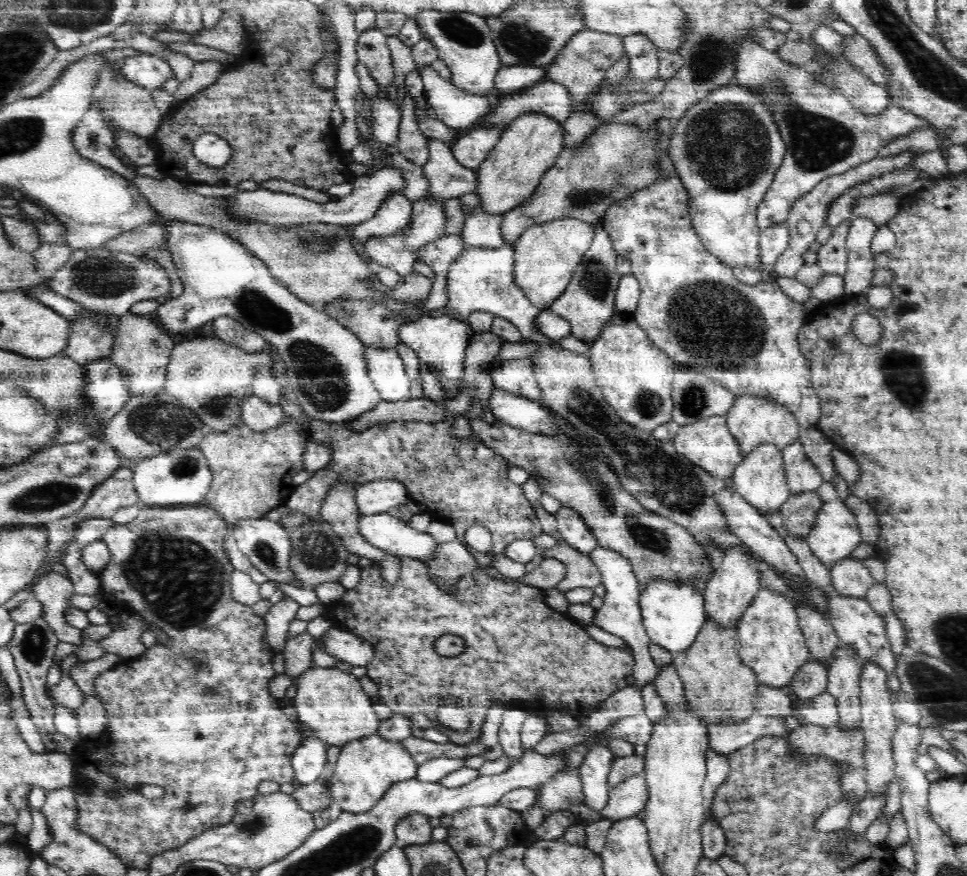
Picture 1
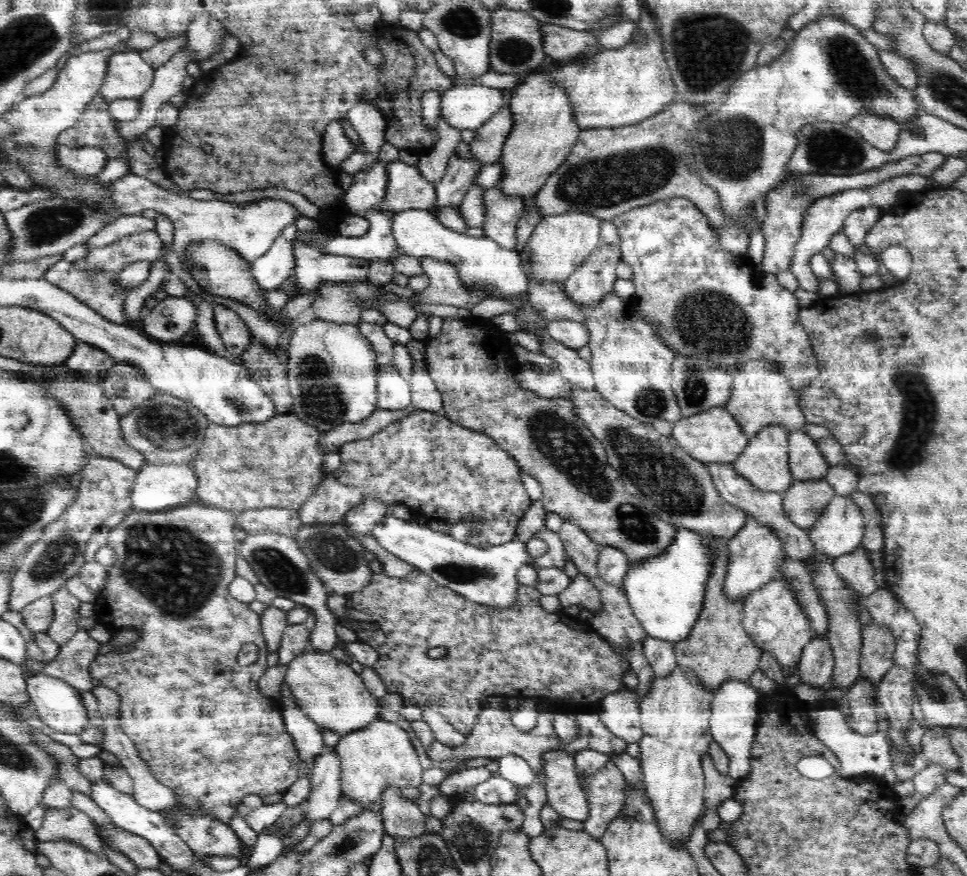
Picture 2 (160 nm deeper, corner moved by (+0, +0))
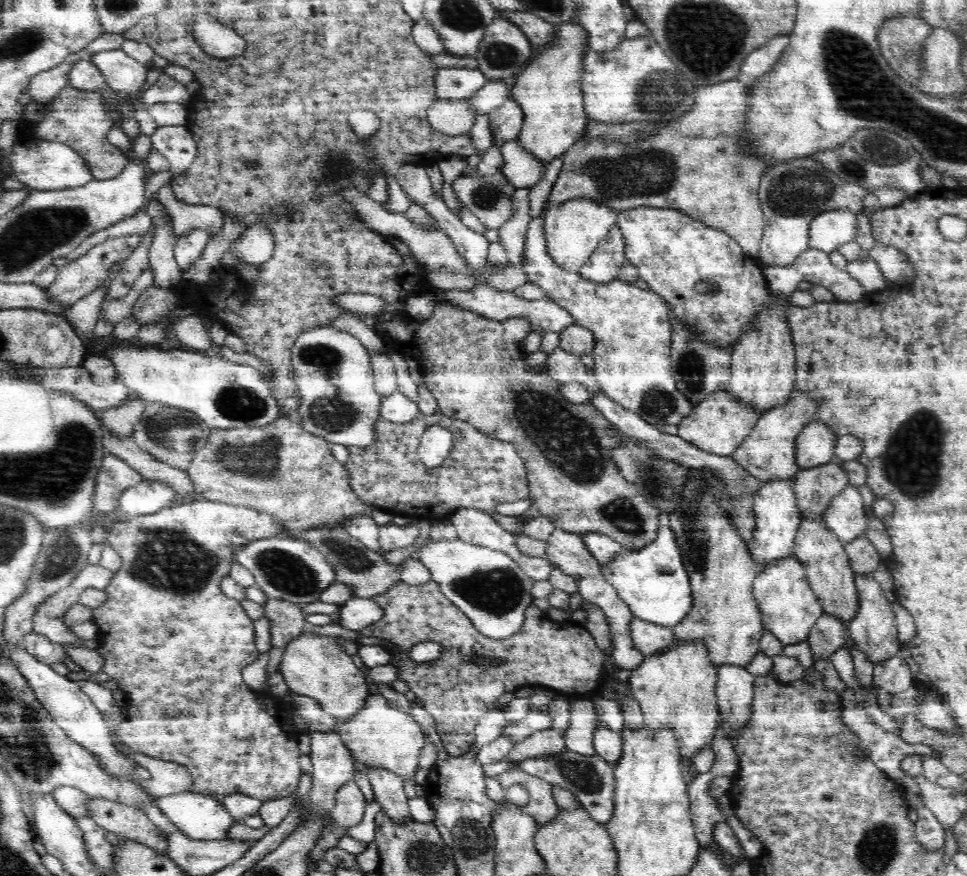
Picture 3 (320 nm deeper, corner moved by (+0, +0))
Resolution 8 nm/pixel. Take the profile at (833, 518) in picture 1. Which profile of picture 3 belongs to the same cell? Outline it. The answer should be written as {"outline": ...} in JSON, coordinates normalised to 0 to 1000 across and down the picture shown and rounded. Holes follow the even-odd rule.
{"outline":[[[874,555],[866,564],[850,589],[854,604],[862,608],[873,623],[895,610],[896,586],[887,556]]]}

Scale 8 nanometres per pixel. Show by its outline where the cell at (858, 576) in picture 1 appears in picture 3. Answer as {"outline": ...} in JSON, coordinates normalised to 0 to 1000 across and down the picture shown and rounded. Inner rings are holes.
{"outline":[[[895,611],[884,614],[873,624],[884,656],[900,656],[911,642],[912,637],[906,624]]]}

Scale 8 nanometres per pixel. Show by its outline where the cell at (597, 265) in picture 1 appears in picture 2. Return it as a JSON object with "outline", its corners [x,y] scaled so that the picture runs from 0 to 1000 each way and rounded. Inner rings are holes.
{"outline":[[[623,252],[618,281],[610,288],[606,298],[583,322],[583,332],[596,348],[613,348],[627,334],[633,333],[638,317],[638,304],[644,298],[641,283],[641,266],[633,252]]]}

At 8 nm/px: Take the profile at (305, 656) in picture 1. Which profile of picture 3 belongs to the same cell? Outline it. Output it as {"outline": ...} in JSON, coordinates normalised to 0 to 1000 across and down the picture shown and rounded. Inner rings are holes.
{"outline":[[[277,682],[272,692],[272,703],[281,711],[279,727],[282,739],[294,741],[300,731],[319,719],[316,703],[306,689]]]}

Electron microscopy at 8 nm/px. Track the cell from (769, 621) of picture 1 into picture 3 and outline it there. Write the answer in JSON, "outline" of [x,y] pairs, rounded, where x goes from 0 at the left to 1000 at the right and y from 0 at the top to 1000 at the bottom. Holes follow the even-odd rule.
{"outline":[[[820,634],[792,645],[780,659],[778,674],[784,686],[789,715],[810,737],[834,733],[844,710],[852,701],[850,688],[838,671],[831,645]]]}

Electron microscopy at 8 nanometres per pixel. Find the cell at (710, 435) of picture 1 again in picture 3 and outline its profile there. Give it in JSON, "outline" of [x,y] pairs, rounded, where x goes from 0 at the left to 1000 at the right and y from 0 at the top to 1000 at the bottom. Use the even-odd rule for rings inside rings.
{"outline":[[[743,445],[729,455],[700,485],[700,497],[726,514],[755,522],[776,495],[787,473],[778,463],[764,459],[755,446]]]}

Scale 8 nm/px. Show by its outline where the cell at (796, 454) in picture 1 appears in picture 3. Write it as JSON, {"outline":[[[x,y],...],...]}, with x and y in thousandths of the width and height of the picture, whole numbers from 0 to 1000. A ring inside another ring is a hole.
{"outline":[[[850,481],[836,483],[823,500],[823,530],[827,537],[862,526],[862,509],[868,498]]]}

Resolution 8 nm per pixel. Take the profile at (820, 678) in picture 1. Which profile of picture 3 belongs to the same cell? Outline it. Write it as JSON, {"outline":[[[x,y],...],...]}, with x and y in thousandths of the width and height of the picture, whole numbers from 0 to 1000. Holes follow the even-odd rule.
{"outline":[[[851,701],[839,719],[835,733],[842,753],[856,752],[867,740],[872,740],[878,728],[878,717],[869,705]]]}

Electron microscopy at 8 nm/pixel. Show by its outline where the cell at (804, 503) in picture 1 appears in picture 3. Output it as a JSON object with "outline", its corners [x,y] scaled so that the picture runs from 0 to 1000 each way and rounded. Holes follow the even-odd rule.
{"outline":[[[858,526],[856,530],[842,533],[841,535],[829,535],[821,546],[821,568],[823,576],[829,586],[830,592],[850,592],[854,581],[858,578],[860,570],[877,555],[877,542],[871,529]]]}

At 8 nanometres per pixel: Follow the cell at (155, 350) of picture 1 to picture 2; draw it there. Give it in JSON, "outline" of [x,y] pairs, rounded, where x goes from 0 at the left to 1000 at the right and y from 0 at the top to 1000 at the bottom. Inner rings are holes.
{"outline":[[[132,413],[119,414],[110,430],[105,432],[110,454],[116,460],[118,469],[126,477],[146,463],[147,459],[161,450],[158,441],[148,432],[148,425]]]}

